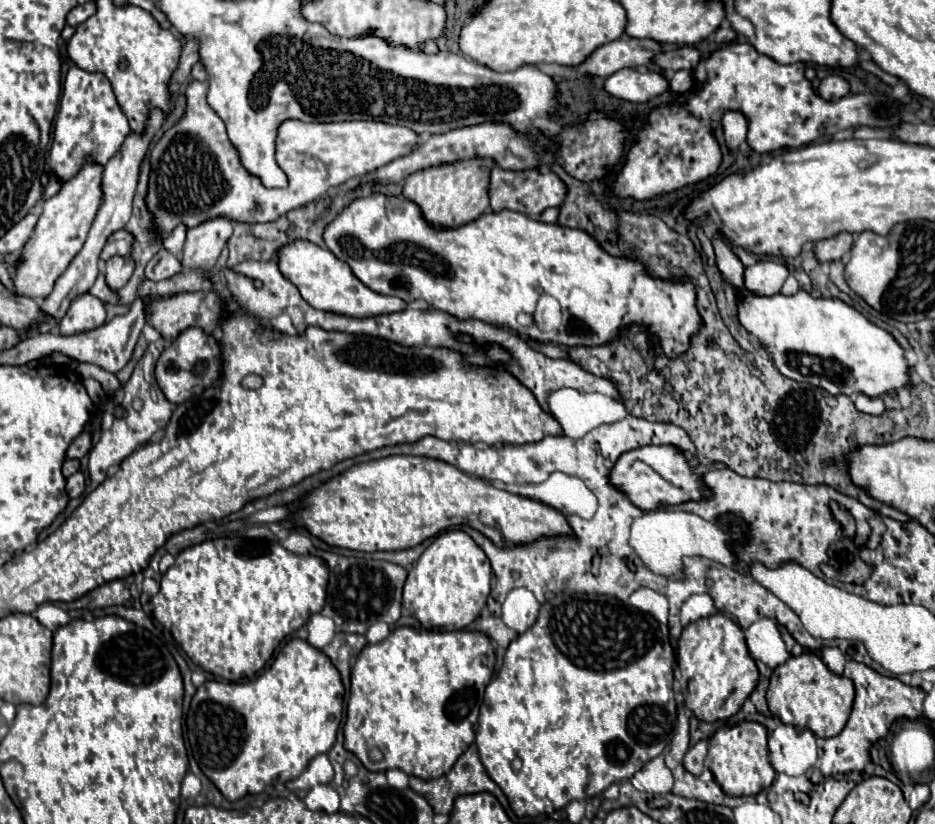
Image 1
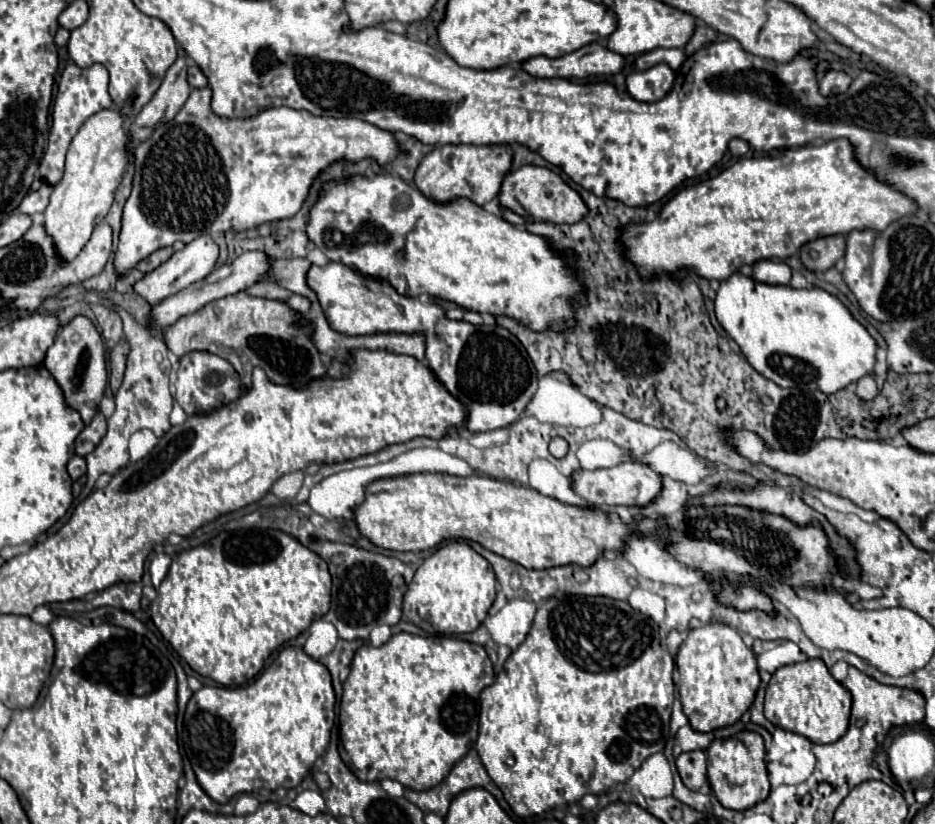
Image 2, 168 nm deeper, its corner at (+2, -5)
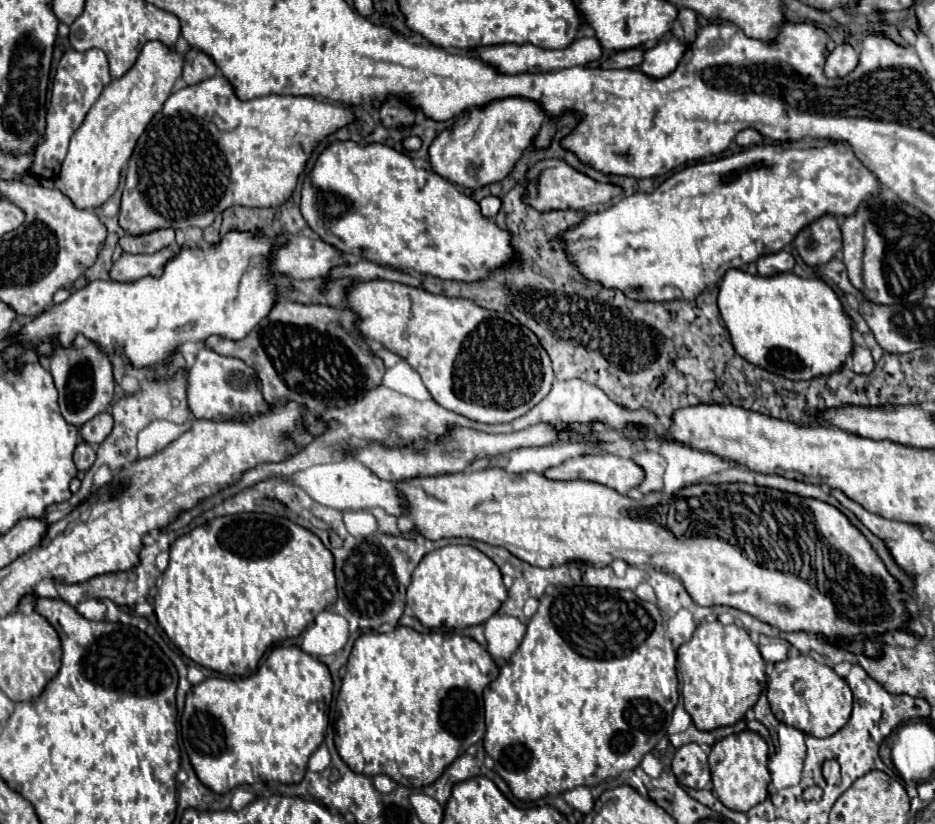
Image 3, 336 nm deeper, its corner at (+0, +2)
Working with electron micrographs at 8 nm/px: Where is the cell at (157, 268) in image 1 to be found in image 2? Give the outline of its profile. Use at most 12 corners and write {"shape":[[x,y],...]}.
{"shape":[[162,247],[136,265],[140,273],[156,269],[174,249]]}

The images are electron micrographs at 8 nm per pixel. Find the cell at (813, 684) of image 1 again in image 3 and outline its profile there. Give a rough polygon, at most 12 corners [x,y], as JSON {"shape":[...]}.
{"shape":[[804,654],[774,666],[768,702],[816,738],[850,720],[852,692]]}

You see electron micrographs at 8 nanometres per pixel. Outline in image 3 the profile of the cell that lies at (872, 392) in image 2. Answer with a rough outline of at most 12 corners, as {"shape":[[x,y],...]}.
{"shape":[[860,348],[852,352],[852,370],[870,374],[874,360],[870,350]]}

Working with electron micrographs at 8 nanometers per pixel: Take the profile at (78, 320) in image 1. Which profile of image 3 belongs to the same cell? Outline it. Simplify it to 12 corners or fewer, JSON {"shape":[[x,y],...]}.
{"shape":[[78,334],[58,346],[50,374],[68,424],[108,410],[112,364]]}

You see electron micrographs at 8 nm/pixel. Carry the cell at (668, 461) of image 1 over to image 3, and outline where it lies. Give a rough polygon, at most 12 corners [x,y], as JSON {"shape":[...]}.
{"shape":[[578,456],[548,468],[550,480],[590,480],[620,494],[644,470],[618,456]]}

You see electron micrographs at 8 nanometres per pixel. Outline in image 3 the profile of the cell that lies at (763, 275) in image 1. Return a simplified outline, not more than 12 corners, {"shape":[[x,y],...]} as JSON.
{"shape":[[782,250],[760,256],[760,276],[790,272],[794,268],[792,254]]}

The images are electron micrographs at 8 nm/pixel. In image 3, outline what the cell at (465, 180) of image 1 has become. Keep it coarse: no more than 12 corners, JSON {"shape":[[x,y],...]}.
{"shape":[[524,98],[468,110],[430,166],[478,190],[510,174],[546,114]]}

